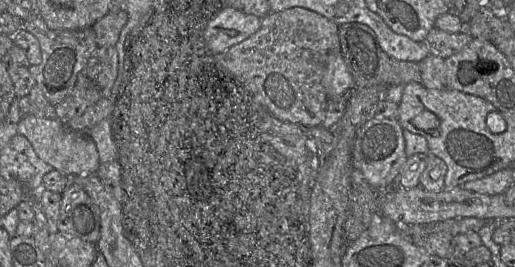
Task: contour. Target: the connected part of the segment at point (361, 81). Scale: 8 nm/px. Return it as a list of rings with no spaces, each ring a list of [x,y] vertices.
[[[347,22],[338,25],[340,53],[354,80],[354,89],[373,85],[385,87],[406,85],[411,82],[421,83],[421,72],[417,62],[398,60],[387,55],[379,45],[374,31],[367,25],[358,22]]]

